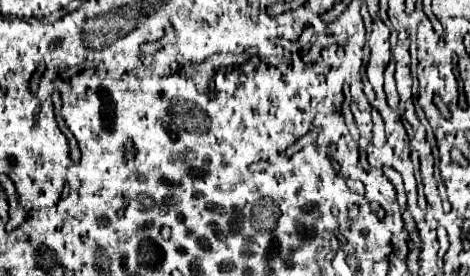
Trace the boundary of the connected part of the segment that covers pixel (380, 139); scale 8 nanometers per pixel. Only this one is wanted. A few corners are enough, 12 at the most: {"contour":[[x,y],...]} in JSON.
{"contour":[[372,112],[374,146],[386,143],[383,120],[378,112]]}

